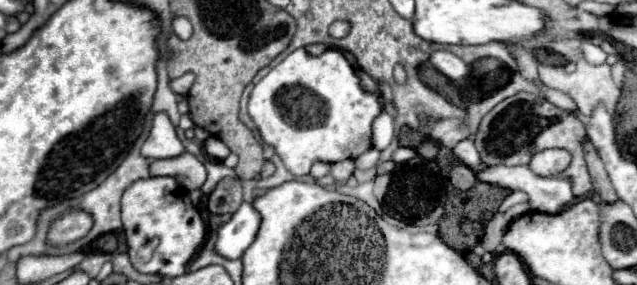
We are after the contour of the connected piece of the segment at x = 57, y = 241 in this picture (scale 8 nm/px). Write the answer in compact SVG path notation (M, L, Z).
M70 210L54 222L48 234L48 242L52 246L76 242L78 238L86 236L86 230L90 230L90 214L82 210Z

